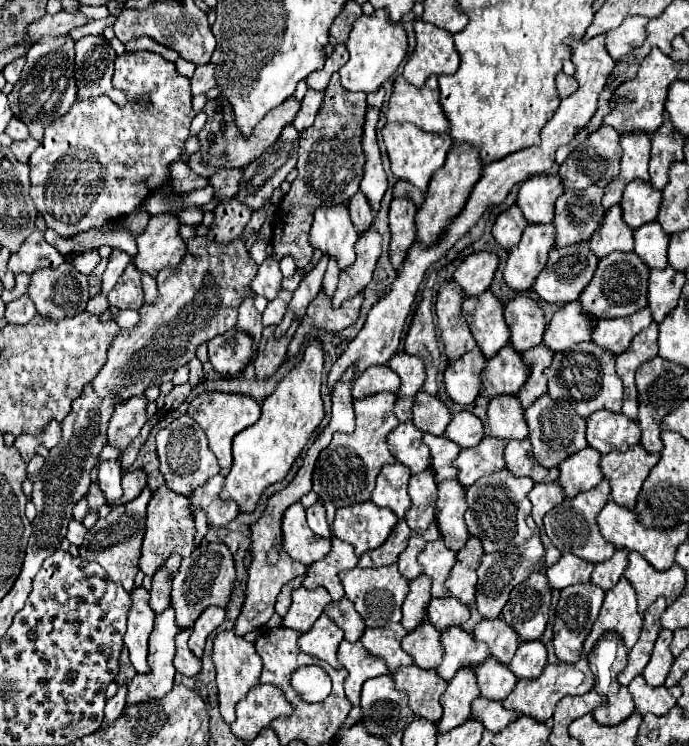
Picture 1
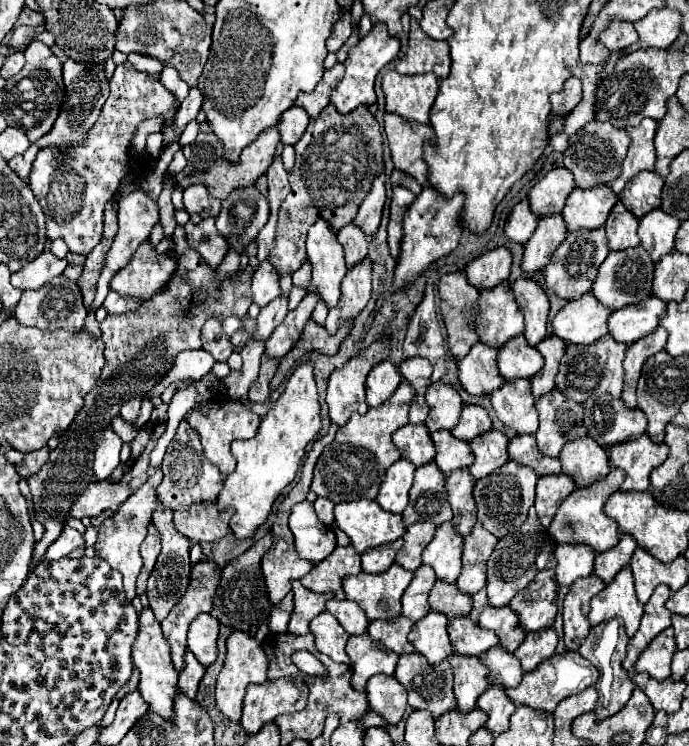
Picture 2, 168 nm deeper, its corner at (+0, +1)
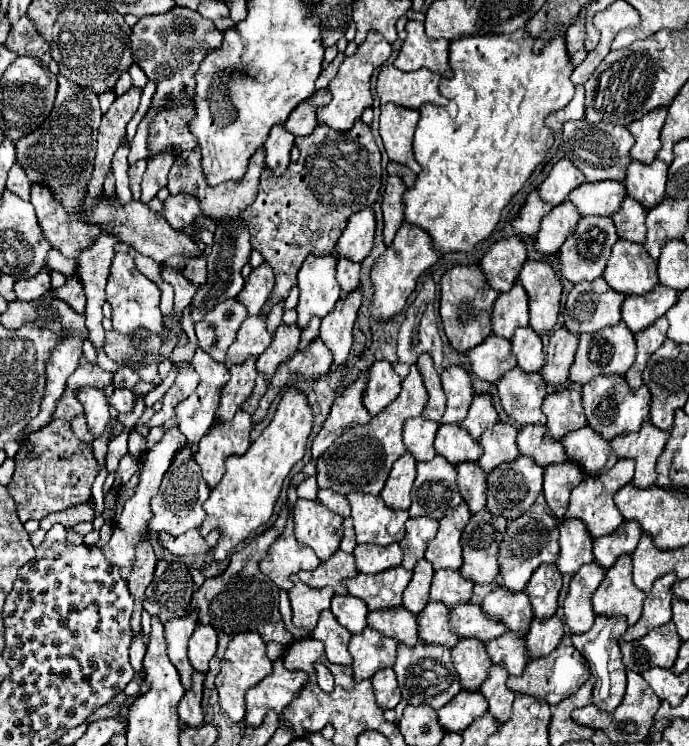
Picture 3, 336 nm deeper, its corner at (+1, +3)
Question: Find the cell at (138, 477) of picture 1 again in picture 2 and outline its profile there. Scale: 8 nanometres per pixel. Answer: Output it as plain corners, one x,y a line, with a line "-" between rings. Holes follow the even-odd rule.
93,478
91,486
87,486
87,490
83,490
83,494
73,502
67,516
73,518
99,516
107,508
117,508
121,502
125,502
129,494
131,490
127,488
127,484
109,484
105,480

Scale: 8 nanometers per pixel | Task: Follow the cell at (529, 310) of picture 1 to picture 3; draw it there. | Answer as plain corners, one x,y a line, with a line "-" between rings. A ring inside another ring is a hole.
530,260
524,264
518,282
524,286
530,300
528,326
542,334
554,328
560,312
562,284
554,268
544,260

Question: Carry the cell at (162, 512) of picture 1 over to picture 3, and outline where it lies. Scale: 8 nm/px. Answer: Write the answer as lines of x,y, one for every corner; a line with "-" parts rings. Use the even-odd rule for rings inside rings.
150,542
138,544
136,548
136,562
134,562
134,570
130,574
128,580
128,588
134,596
134,614
132,614
132,630
134,636
140,632
140,612
142,612
142,600
144,600
144,590
146,586
152,582
152,574
154,574
154,566
156,566
156,554

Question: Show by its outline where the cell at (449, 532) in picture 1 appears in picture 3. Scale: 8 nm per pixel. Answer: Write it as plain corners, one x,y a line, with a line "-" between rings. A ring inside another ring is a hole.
462,462
456,466
458,470
458,490
468,504
468,510
472,514
480,512
486,506
486,474
478,468
476,462

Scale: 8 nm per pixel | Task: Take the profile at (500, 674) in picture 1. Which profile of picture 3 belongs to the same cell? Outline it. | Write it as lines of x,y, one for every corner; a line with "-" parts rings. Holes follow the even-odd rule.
508,632
496,640
490,640
486,644
486,652
488,652
488,658
492,660
492,664
504,666
512,676
518,676
528,662
524,638
510,636

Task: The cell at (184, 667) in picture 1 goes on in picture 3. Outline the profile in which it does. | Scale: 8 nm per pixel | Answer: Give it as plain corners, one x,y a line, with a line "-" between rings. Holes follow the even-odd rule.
194,670
194,674
192,674
192,688
186,690
186,694
182,696
182,700
178,704
178,716
188,726
198,726
204,720
202,718
202,708
200,708
204,678
206,678
204,672

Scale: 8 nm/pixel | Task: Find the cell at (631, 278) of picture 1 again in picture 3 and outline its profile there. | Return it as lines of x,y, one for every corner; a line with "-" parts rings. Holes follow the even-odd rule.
618,240
604,270
606,284
620,294
646,294
658,284
656,260
642,244

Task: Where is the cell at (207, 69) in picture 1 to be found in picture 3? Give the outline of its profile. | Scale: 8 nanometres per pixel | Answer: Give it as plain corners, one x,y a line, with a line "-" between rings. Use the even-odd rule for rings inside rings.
164,148
164,152
158,152
156,156
152,156
148,160
148,168
146,168
144,180
142,180
142,198
144,200
150,202
156,196
156,192
166,186
172,164
174,164
172,148

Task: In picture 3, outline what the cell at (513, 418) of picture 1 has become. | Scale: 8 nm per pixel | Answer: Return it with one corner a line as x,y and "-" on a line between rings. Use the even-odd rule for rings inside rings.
512,368
496,384
504,412
518,424
544,424
546,416
540,406
546,396
546,384
540,374
528,374

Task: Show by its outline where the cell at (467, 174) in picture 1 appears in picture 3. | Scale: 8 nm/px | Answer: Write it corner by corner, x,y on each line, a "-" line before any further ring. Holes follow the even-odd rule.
402,222
402,228
396,234
392,246
386,250
384,256
380,256
380,260
376,262
376,266
372,268
372,274
370,274
370,280
374,286
372,316
376,320
388,320
390,316
398,314
406,306
408,296
414,292
418,276
424,270
428,270
436,260
440,260
440,256
442,254
434,248
432,238
422,228
418,228
410,222

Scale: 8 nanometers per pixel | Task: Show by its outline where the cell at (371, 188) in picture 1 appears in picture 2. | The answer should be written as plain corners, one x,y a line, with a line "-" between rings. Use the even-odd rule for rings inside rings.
379,174
379,178
375,180
371,192
367,194
367,198
363,200
363,204
359,206
357,216
353,218
355,226
359,226
369,238
379,228
383,204
385,204
385,174

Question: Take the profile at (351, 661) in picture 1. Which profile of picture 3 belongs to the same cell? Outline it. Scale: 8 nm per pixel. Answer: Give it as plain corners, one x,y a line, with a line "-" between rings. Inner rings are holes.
364,628
360,634
354,634
348,652
352,656
354,680
372,678
378,670
394,666
398,642
390,636
374,632
372,628

